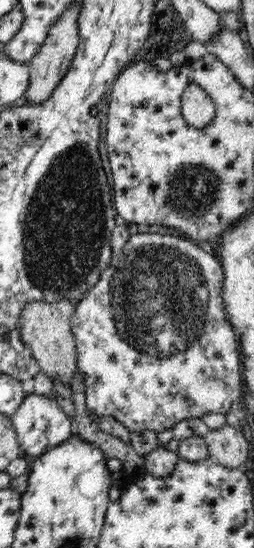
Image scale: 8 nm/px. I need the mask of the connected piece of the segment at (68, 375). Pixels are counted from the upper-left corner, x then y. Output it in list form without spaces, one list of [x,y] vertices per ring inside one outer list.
[[[62,298],[54,302],[30,300],[24,304],[20,315],[20,334],[23,344],[27,346],[36,358],[40,368],[48,378],[58,383],[70,386],[75,378],[77,362],[76,344],[71,332],[71,319],[75,312],[75,302]]]

